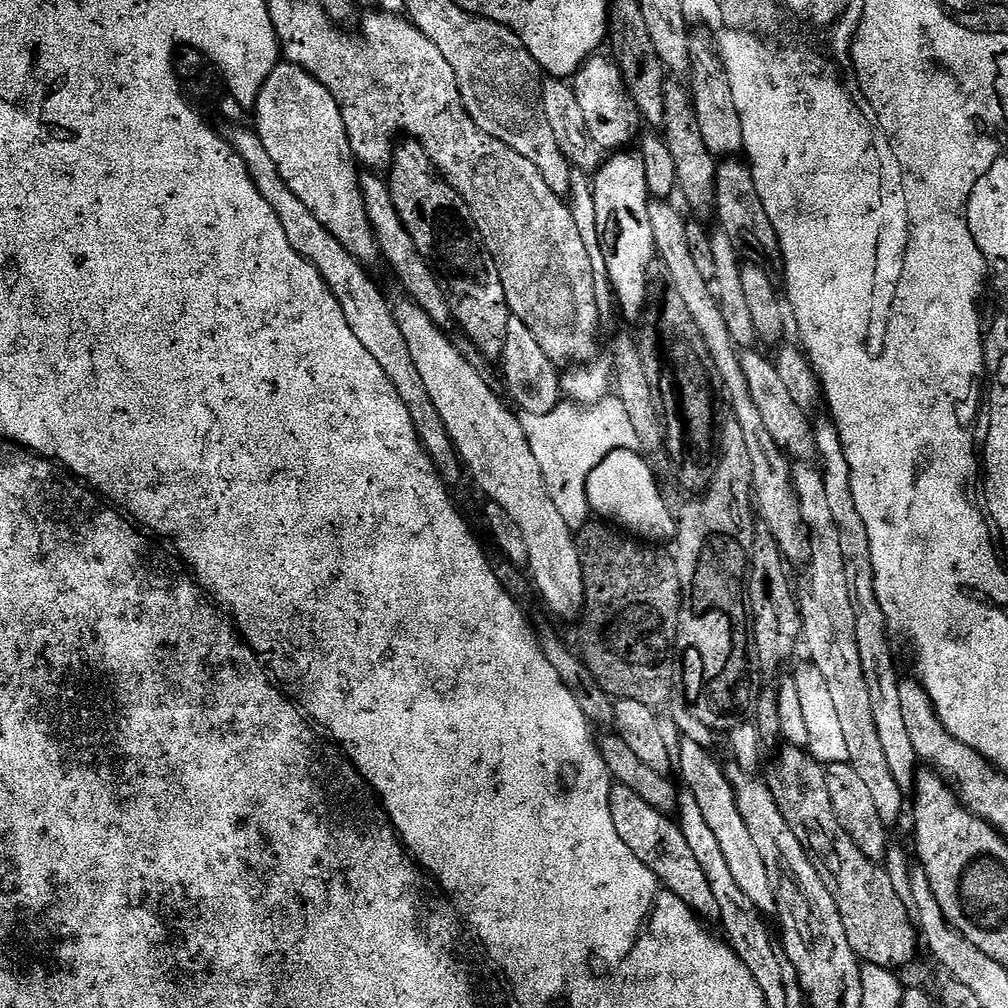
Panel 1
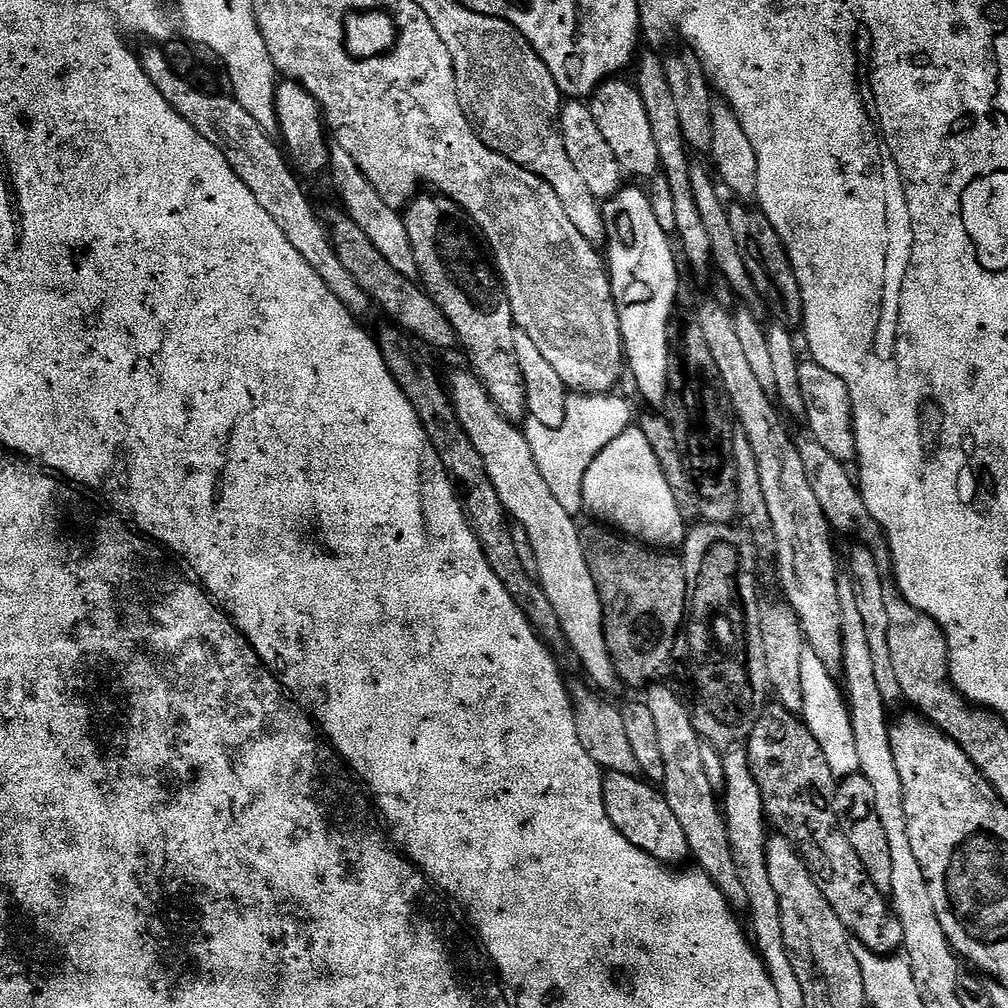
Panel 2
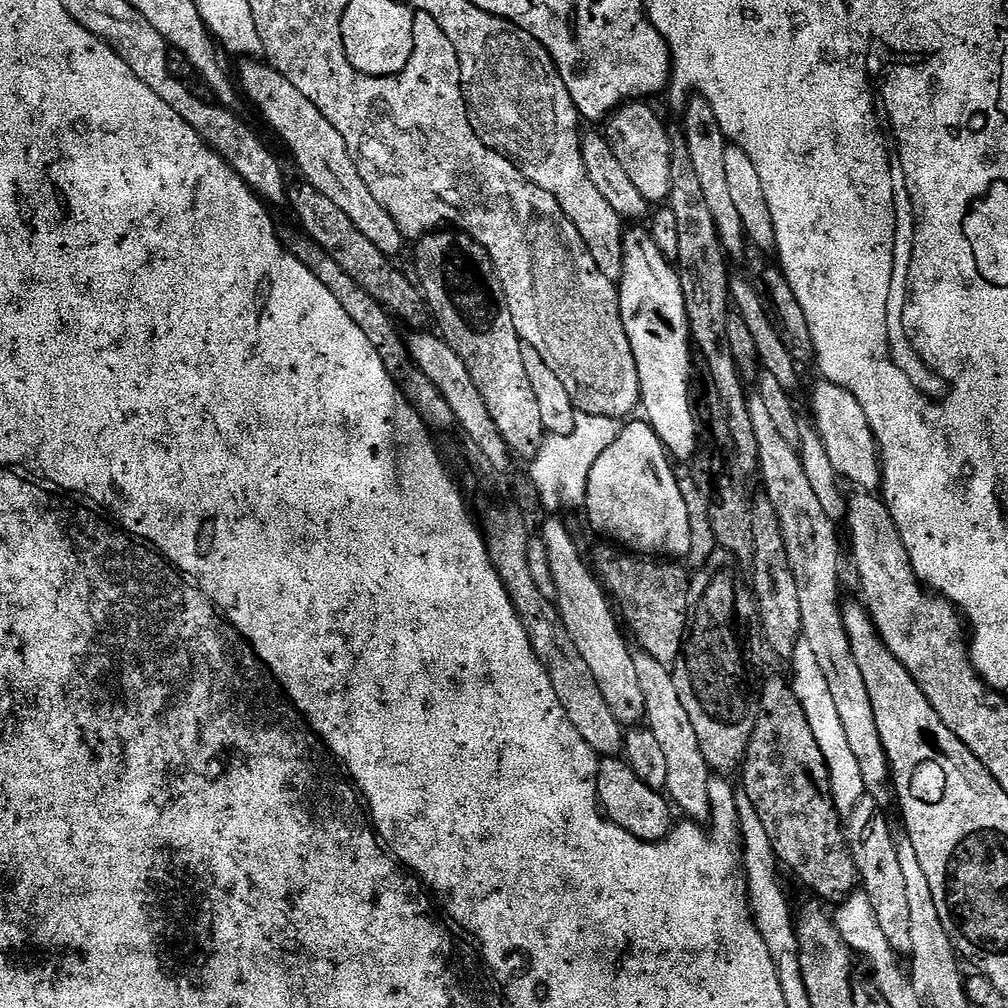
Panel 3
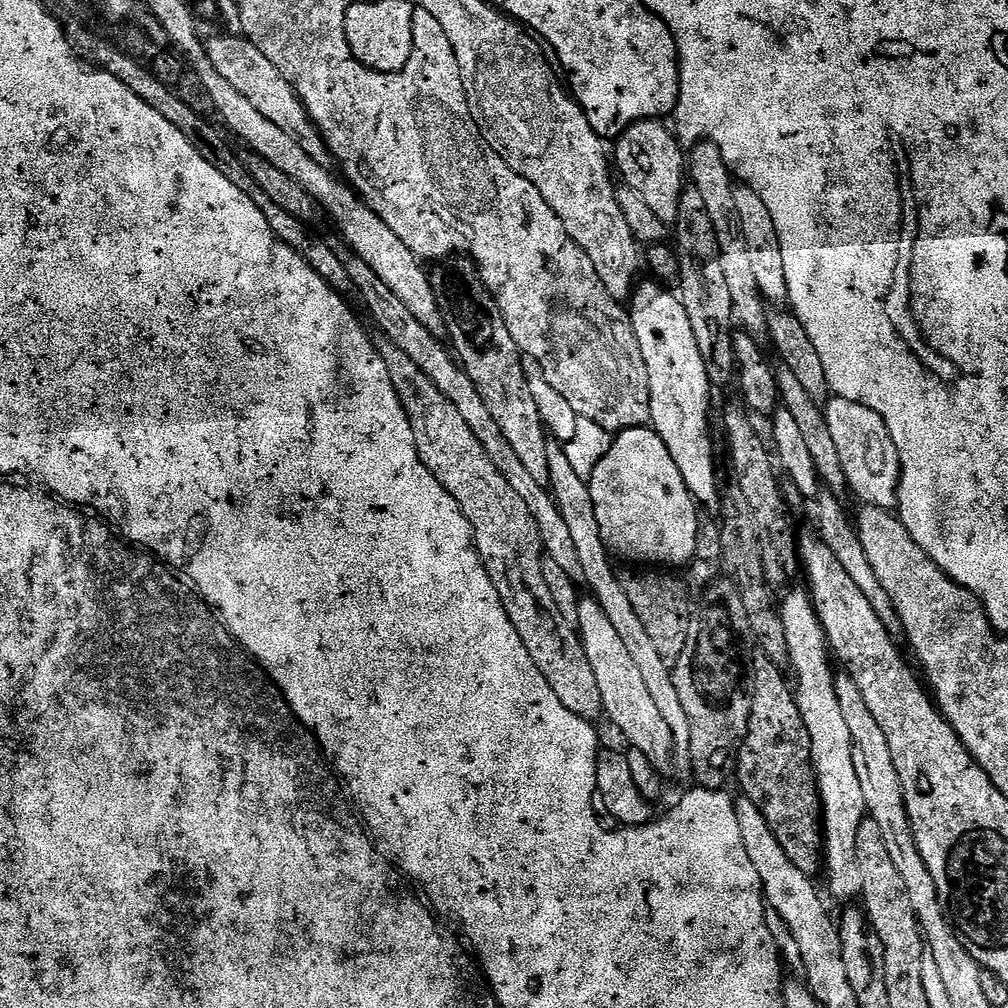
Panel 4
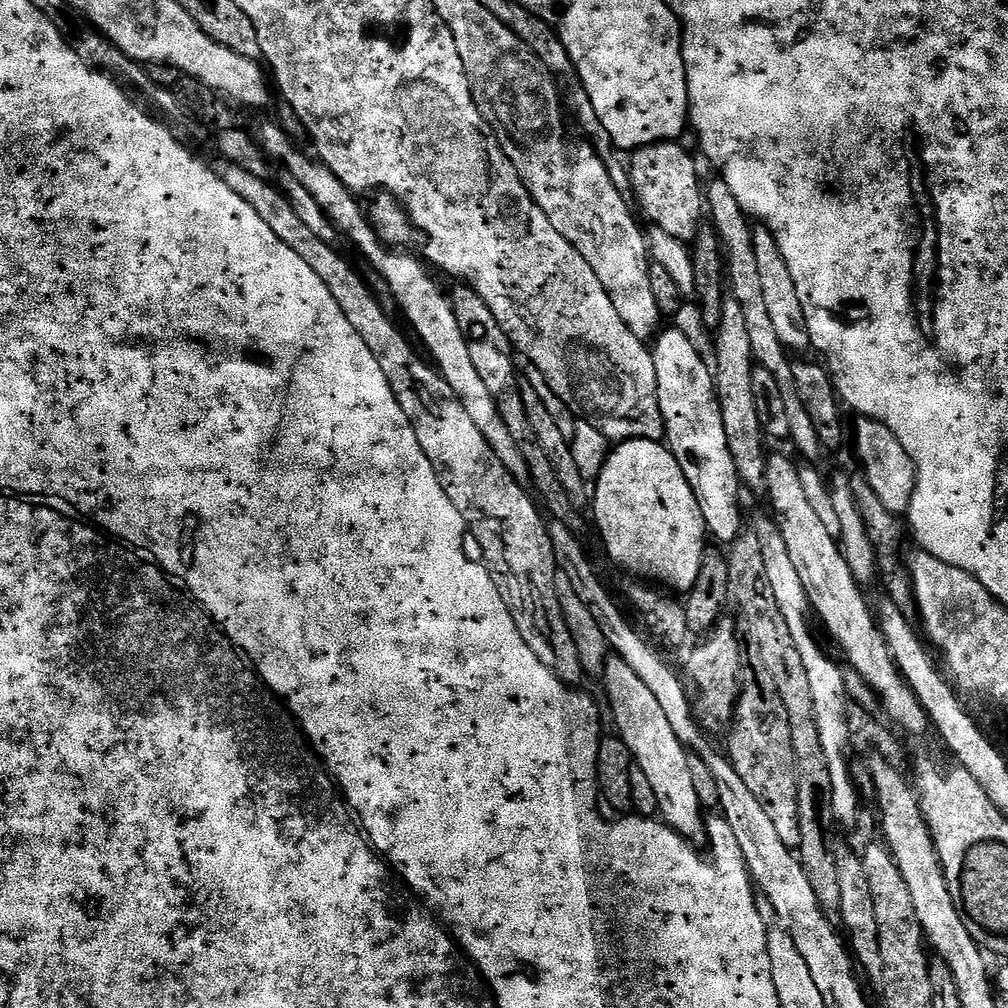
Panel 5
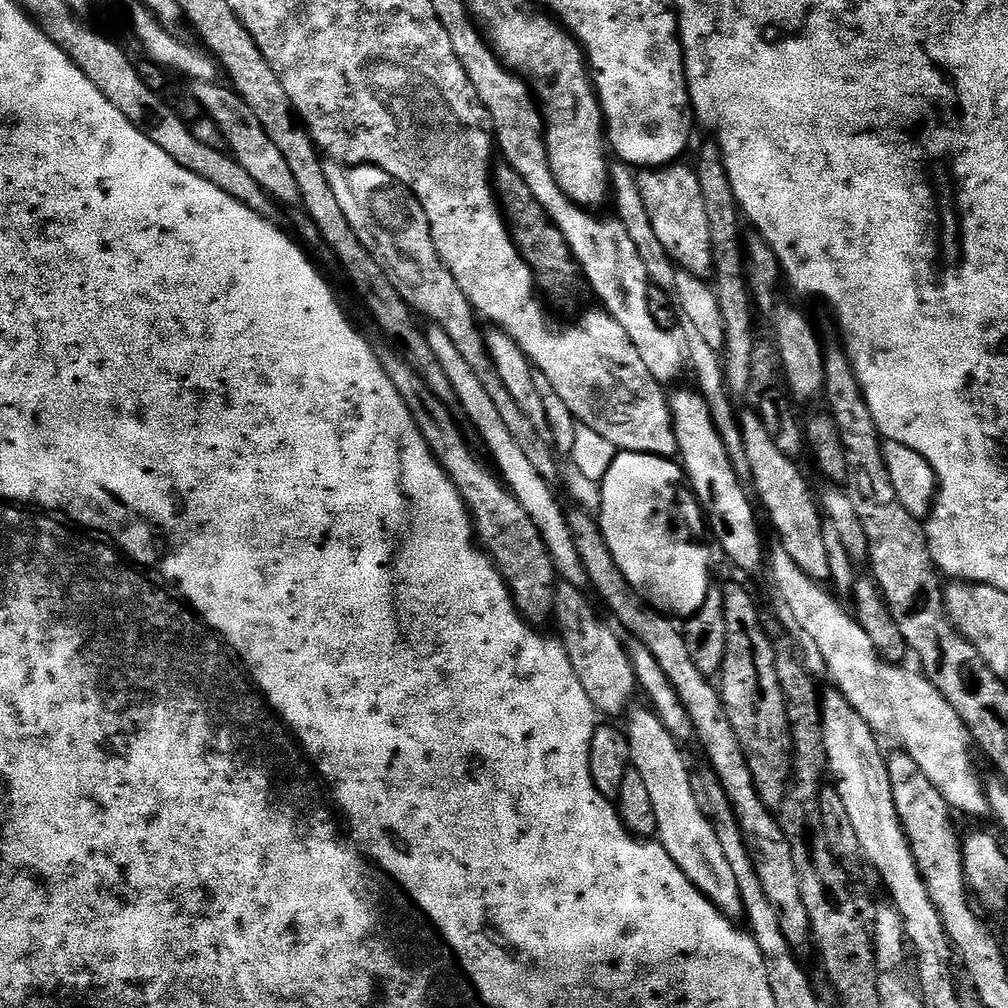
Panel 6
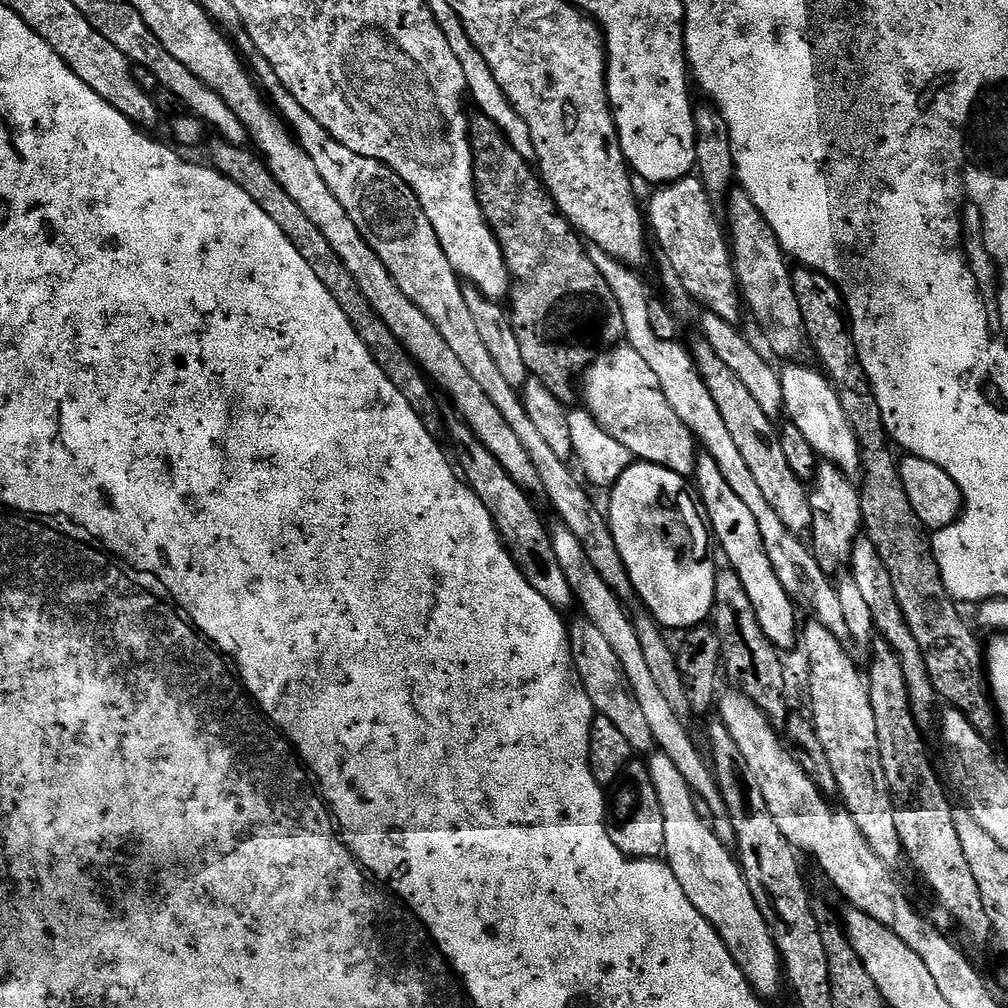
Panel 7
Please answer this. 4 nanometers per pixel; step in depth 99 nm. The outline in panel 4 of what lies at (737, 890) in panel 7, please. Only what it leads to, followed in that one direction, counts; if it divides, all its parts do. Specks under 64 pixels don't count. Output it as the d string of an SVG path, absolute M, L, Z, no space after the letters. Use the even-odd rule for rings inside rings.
M595 598L581 599L578 618L580 619L578 635L586 650L586 658L590 658L594 678L598 678L598 690L602 690L604 716L612 719L613 726L629 740L627 743L631 747L642 750L642 754L646 754L646 758L654 762L660 773L667 773L667 768L671 769L674 764L670 726L666 726L666 718L662 718L658 705L650 695L637 664L630 659L618 630L614 630L610 618L606 618L606 610L602 610L602 606Z

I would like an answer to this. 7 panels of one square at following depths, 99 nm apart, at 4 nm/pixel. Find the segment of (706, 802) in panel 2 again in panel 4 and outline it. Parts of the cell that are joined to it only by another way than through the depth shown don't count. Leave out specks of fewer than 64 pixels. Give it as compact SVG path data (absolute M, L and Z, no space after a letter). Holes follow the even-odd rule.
M549 439L546 446L546 462L550 466L550 478L547 487L552 493L552 497L556 500L558 510L562 510L562 519L566 522L567 528L570 529L570 535L574 541L574 546L578 549L578 560L582 562L582 574L584 575L583 583L592 587L591 595L600 603L602 610L606 610L606 618L610 618L610 623L614 625L614 630L618 630L618 635L622 637L622 643L625 644L626 650L630 654L630 659L637 664L638 670L642 673L642 678L646 681L646 686L658 710L662 714L662 718L666 718L666 726L670 726L670 734L673 738L674 764L678 769L691 769L692 759L690 758L690 718L686 718L686 710L682 710L682 698L678 698L678 690L674 686L674 678L672 677L672 668L662 658L662 654L658 654L658 649L654 647L654 641L650 639L650 634L646 634L646 626L642 626L642 618L638 618L638 614L634 614L634 606L630 606L630 598L626 598L626 590L622 590L622 582L618 572L612 569L613 557L608 551L608 547L604 544L602 538L602 530L598 530L598 514L594 514L594 498L589 481L583 480L577 475L577 471L570 466L570 460L565 452L565 445L559 439Z

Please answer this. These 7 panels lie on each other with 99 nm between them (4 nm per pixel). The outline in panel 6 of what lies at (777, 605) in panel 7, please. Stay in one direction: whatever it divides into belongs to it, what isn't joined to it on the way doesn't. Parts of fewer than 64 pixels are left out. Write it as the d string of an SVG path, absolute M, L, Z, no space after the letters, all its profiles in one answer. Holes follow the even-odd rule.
M689 388L671 393L670 396L679 463L684 469L684 475L688 477L689 484L692 485L692 492L700 501L707 527L711 535L712 532L716 535L721 550L742 571L752 572L766 560L766 548L764 552L764 544L760 541L760 524L756 521L757 509L750 499L749 489L742 482L738 482L738 474L734 474L730 454L726 454L726 446L714 426L714 418L710 418L710 406L699 391Z

